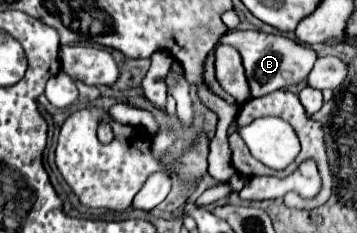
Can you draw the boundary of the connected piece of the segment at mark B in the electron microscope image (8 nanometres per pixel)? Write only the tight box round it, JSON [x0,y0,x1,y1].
[219,30,317,98]

